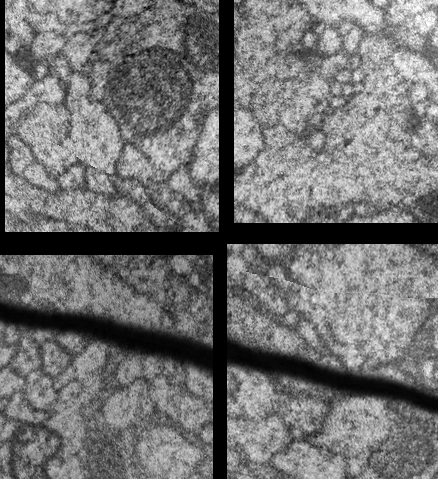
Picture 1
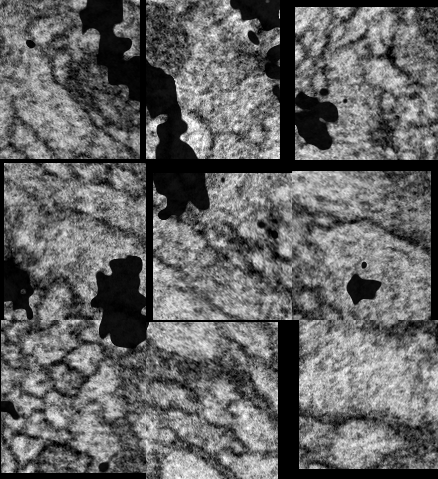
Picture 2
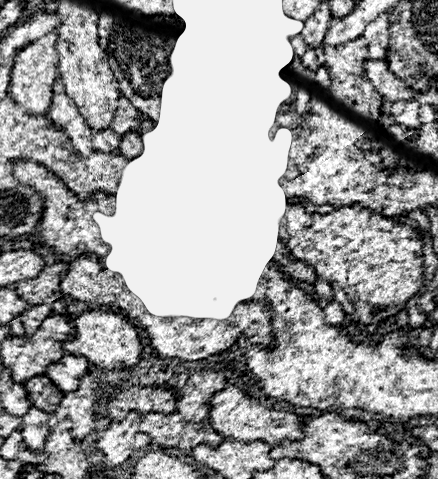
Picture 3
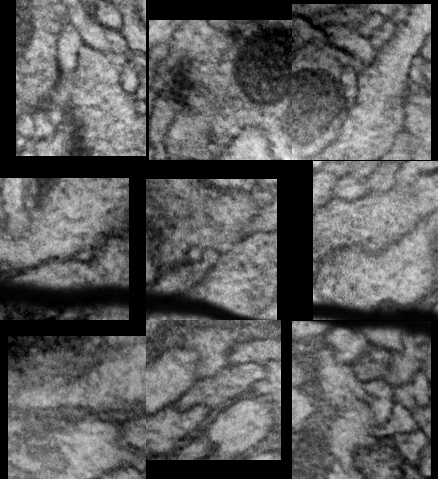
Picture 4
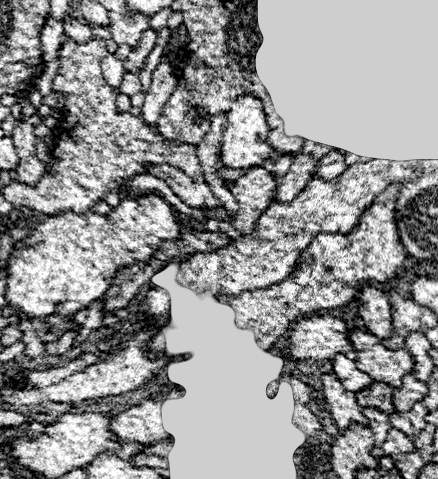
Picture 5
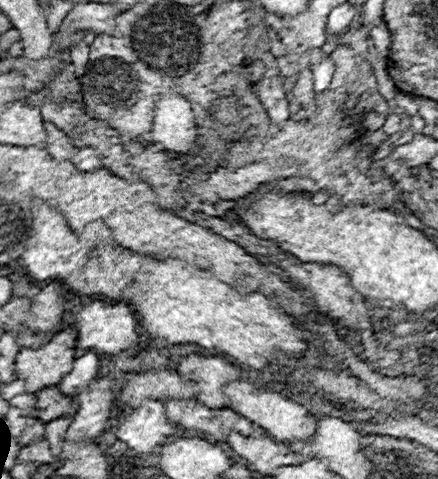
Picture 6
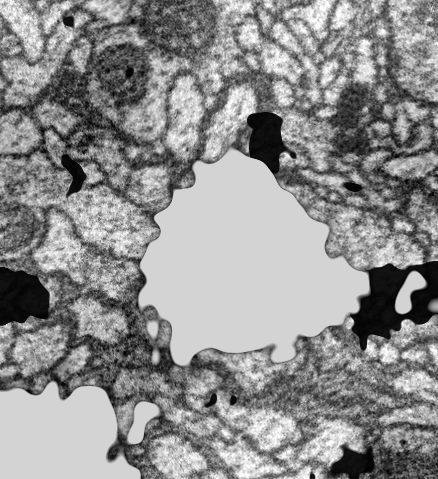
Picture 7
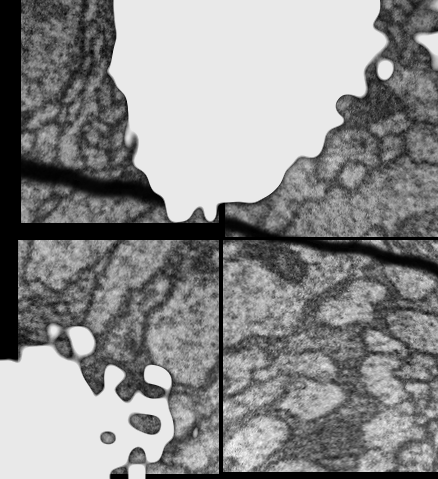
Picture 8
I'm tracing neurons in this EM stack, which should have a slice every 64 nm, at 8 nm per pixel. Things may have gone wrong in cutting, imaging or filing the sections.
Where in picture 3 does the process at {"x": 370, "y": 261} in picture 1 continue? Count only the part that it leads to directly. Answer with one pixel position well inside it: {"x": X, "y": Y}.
{"x": 374, "y": 265}

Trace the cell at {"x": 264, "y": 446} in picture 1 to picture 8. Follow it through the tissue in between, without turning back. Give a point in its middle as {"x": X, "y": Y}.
{"x": 196, "y": 454}

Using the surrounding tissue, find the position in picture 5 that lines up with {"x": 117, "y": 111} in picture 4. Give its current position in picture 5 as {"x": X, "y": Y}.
{"x": 98, "y": 103}

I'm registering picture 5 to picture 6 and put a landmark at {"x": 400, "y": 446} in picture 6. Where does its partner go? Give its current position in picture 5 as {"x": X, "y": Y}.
{"x": 7, "y": 433}

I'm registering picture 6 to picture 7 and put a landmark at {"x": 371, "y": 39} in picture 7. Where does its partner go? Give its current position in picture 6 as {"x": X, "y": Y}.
{"x": 368, "y": 41}

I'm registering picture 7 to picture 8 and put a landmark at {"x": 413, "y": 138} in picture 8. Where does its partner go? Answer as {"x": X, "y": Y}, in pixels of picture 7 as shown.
{"x": 23, "y": 128}

